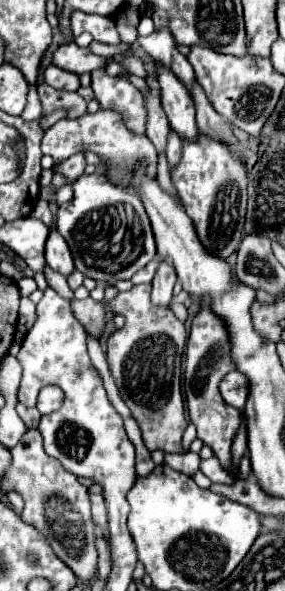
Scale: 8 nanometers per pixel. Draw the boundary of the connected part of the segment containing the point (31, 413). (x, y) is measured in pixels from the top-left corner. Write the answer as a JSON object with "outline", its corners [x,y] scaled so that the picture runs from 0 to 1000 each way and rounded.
{"outline":[[[60,684],[60,697],[67,697],[67,704],[95,714],[102,724],[130,724],[130,714],[137,714],[137,707],[144,707],[144,701],[137,701],[130,690],[88,690],[81,684]]]}

